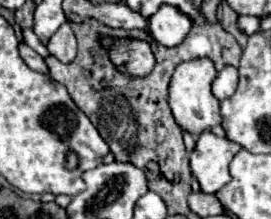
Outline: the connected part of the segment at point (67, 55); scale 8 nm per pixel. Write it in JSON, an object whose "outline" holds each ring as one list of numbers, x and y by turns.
{"outline":[[62,24,54,34,52,38,48,40,48,52,52,56,56,56,60,62,72,62,76,58,76,36,70,28,70,24]]}

